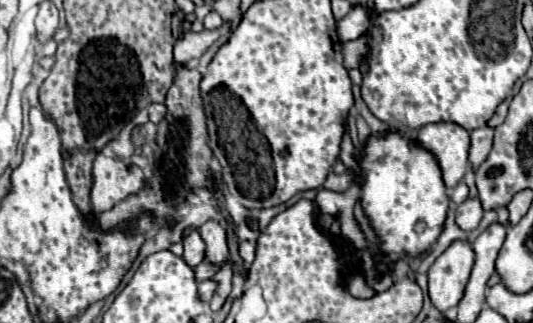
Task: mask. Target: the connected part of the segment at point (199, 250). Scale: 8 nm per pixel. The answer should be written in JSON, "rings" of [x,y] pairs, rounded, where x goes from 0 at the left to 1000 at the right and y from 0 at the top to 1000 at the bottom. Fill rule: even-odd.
{"rings":[[[362,709],[347,740],[343,740],[343,808],[355,820],[355,827],[370,827],[381,796],[385,796],[385,752],[377,746],[377,728],[370,709]]]}

